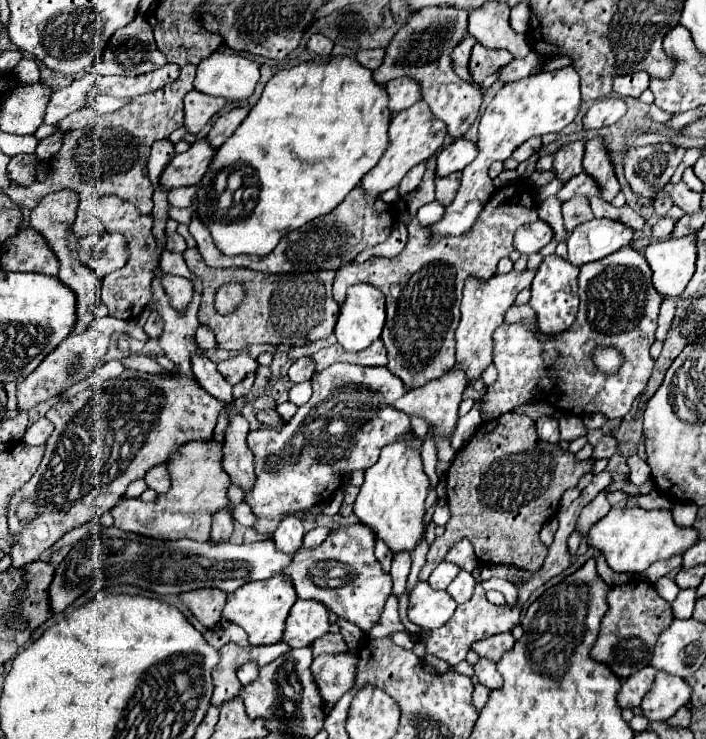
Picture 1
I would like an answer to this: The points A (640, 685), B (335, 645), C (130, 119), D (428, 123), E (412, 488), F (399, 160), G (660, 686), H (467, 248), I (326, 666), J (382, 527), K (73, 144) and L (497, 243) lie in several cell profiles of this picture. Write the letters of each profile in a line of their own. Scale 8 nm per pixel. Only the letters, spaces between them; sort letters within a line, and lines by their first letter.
A
B
C K
D F
E J
G
H L
I

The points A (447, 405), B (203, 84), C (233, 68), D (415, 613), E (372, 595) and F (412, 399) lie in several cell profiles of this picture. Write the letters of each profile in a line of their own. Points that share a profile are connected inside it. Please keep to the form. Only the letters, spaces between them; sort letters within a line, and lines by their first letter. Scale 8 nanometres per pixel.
A F
B C
D
E

